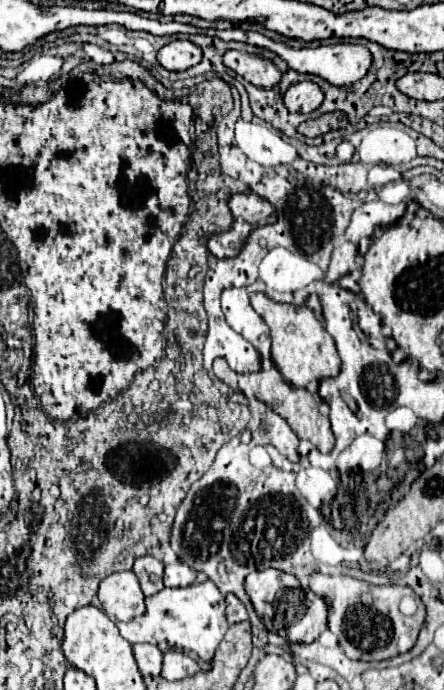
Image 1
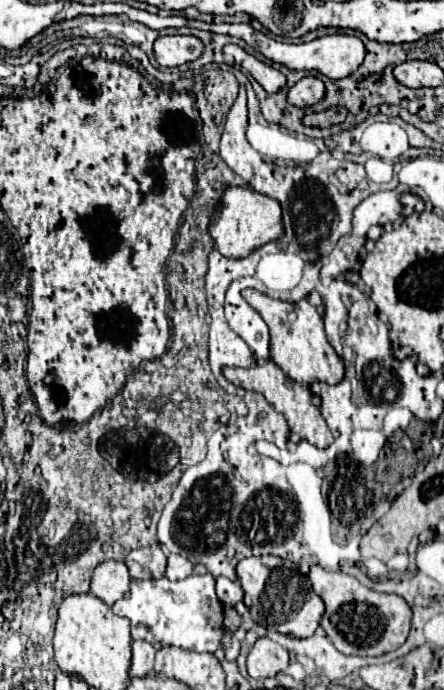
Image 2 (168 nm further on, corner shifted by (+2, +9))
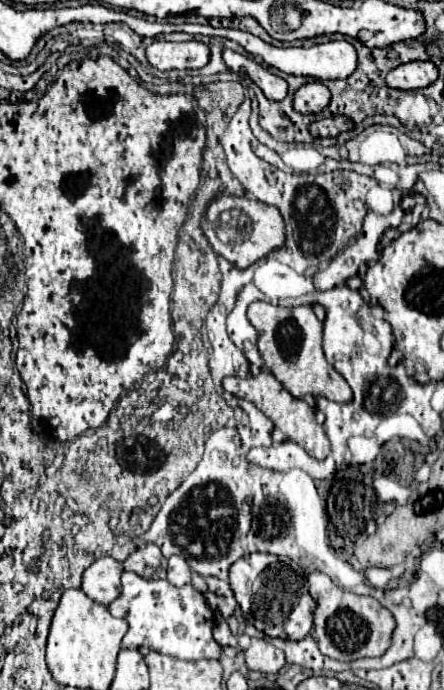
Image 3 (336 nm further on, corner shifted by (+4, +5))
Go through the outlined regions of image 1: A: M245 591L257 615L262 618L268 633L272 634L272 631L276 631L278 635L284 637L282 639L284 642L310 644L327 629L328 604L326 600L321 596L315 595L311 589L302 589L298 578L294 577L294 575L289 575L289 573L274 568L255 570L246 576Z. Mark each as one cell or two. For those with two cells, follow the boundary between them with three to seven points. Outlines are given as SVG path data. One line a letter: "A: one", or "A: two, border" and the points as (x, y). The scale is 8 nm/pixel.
A: one

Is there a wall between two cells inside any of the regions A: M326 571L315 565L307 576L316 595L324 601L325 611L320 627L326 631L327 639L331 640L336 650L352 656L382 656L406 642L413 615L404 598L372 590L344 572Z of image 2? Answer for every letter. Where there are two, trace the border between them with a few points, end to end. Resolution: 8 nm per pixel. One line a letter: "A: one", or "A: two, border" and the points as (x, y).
A: one

